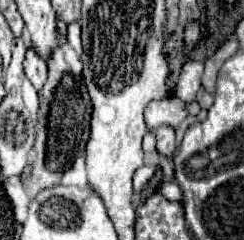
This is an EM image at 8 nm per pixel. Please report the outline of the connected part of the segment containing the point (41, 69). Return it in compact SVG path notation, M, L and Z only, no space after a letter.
M27 50L25 74L27 74L29 82L35 86L37 94L39 94L39 100L41 100L41 90L43 90L43 86L47 82L47 64L33 50Z

